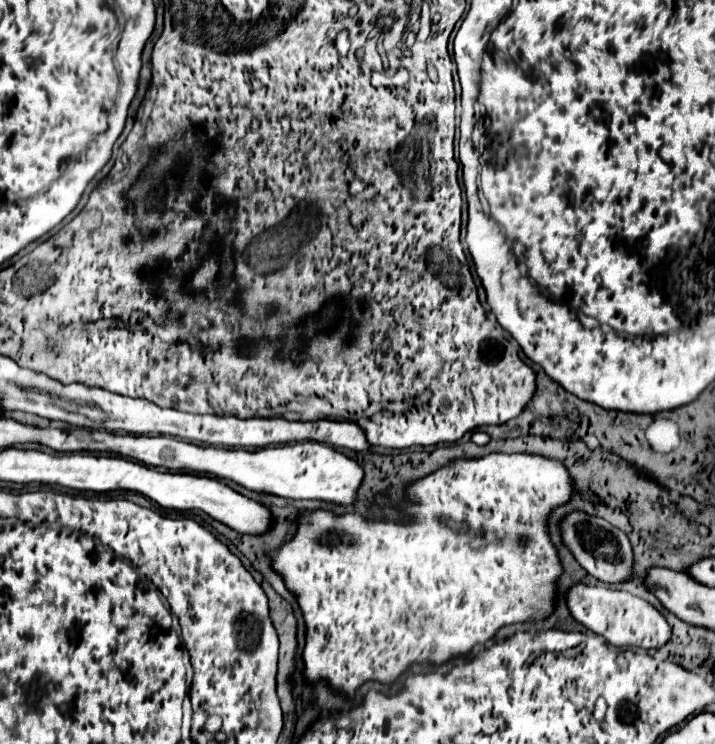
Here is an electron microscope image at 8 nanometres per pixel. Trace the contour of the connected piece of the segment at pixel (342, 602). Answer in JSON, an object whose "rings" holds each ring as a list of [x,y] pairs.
{"rings":[[[489,454],[477,460],[455,460],[447,468],[441,468],[433,474],[429,474],[423,480],[413,482],[407,486],[407,500],[403,506],[409,514],[413,514],[413,524],[399,526],[391,522],[367,522],[357,514],[345,514],[341,518],[335,518],[331,512],[317,510],[313,514],[305,512],[299,520],[299,532],[293,538],[293,542],[287,542],[281,546],[279,552],[273,554],[273,568],[285,578],[287,588],[297,594],[297,602],[303,610],[305,622],[307,622],[307,644],[303,650],[303,662],[305,662],[305,676],[307,680],[329,680],[333,688],[339,688],[347,692],[349,696],[355,694],[355,690],[367,682],[367,680],[379,680],[379,682],[393,682],[411,662],[423,662],[423,660],[447,660],[449,656],[463,654],[471,650],[475,644],[485,644],[493,634],[507,624],[515,622],[535,622],[543,616],[549,616],[553,612],[553,600],[555,600],[555,580],[561,574],[561,564],[557,558],[557,550],[553,548],[549,536],[547,536],[547,514],[557,506],[565,504],[571,498],[573,484],[565,470],[565,466],[557,460],[549,460],[535,454]]]}

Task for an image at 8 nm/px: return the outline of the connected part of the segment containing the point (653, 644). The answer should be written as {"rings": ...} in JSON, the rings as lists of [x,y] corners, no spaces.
{"rings":[[[573,584],[571,588],[565,590],[565,604],[571,616],[579,624],[603,636],[609,644],[617,648],[623,648],[623,646],[635,646],[635,648],[645,648],[645,650],[661,648],[673,636],[673,630],[663,618],[663,614],[657,608],[653,608],[649,602],[637,596],[631,596],[629,592],[587,586],[587,584]]]}

